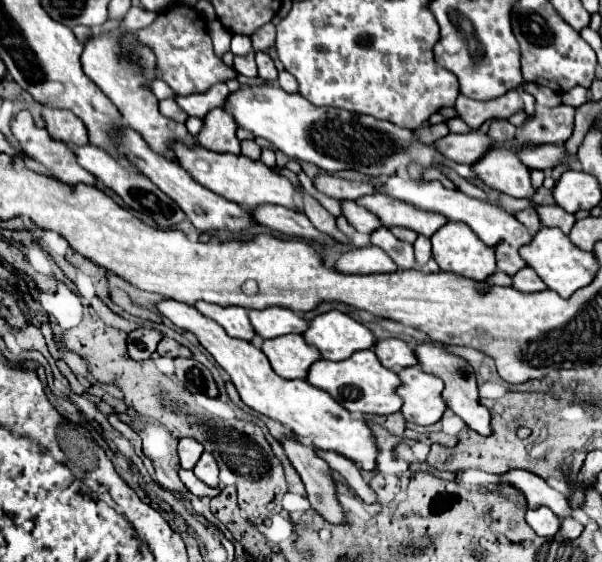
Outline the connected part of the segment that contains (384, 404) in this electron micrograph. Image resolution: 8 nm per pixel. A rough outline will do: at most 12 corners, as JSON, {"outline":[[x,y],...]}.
{"outline":[[374,351],[318,359],[306,381],[352,413],[402,407],[398,375]]}

